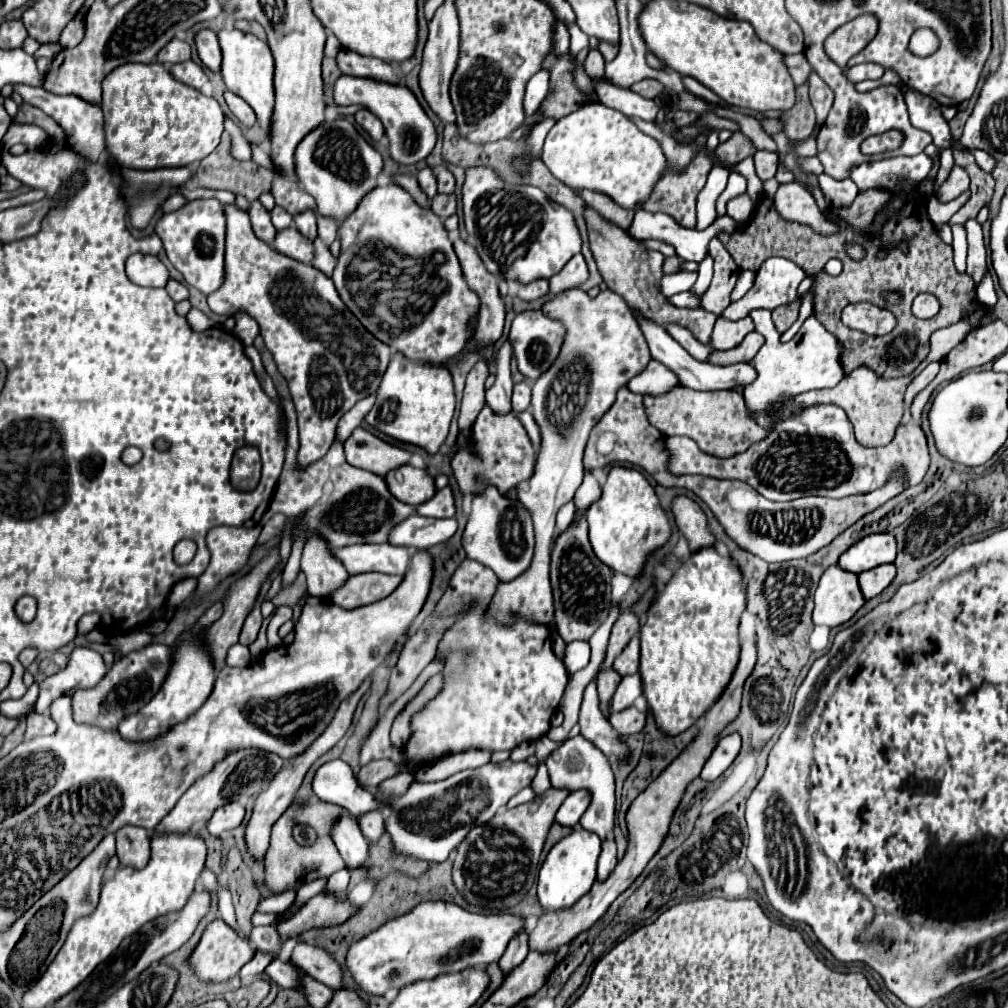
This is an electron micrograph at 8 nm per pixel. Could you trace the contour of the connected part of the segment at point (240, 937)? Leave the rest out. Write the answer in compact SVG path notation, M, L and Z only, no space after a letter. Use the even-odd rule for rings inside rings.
M216 918L206 926L200 942L188 956L188 966L192 966L194 976L200 978L202 982L224 982L224 980L234 978L238 974L240 966L250 962L254 958L254 954L256 954L256 950L250 946L248 936L232 930L222 918Z

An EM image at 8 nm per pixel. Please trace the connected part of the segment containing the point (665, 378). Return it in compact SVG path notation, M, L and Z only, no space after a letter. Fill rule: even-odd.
M650 360L650 366L642 374L632 378L628 388L630 388L630 392L636 392L636 394L658 396L658 394L668 392L676 384L678 384L678 378L672 374L672 370L664 368L656 360Z

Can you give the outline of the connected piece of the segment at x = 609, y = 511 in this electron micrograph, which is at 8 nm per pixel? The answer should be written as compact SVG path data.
M612 466L608 480L602 486L600 500L588 508L586 516L590 526L590 544L598 560L602 560L614 572L622 572L630 578L640 574L646 554L666 544L670 536L670 522L660 508L654 488L644 478L644 474L634 468Z

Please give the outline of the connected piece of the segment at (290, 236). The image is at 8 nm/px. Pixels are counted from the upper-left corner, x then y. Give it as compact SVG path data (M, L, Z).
M294 226L278 230L274 244L272 244L280 254L286 254L294 260L300 260L304 264L310 264L312 256L314 256L314 246L308 238L304 238Z

